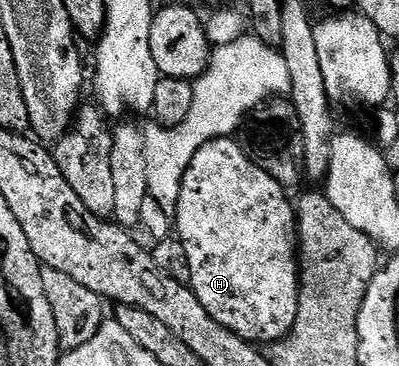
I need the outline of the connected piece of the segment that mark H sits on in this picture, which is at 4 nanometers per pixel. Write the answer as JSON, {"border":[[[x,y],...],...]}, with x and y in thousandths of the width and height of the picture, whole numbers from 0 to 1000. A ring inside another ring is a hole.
{"border":[[[561,374],[524,385],[514,396],[504,396],[504,407],[494,407],[494,429],[484,429],[484,440],[474,440],[474,462],[464,462],[464,484],[454,495],[454,538],[444,538],[439,563],[434,607],[439,607],[441,626],[449,628],[439,631],[444,650],[464,675],[474,740],[481,749],[474,781],[486,795],[494,822],[504,822],[504,833],[514,833],[514,847],[521,850],[524,866],[534,866],[534,877],[564,888],[564,899],[594,910],[594,921],[642,943],[677,943],[697,926],[709,926],[734,899],[734,888],[744,877],[752,787],[752,735],[744,705],[744,577],[732,546],[727,555],[719,544],[727,544],[722,525],[709,522],[704,505],[694,505],[694,495],[684,495],[684,484],[674,484],[674,473],[664,473],[664,462],[647,456],[586,377]]]}

